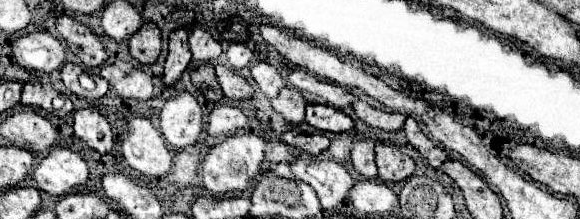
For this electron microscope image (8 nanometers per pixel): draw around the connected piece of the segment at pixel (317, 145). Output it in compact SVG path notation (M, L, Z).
M284 132L280 136L280 140L298 148L298 150L308 152L308 154L320 154L328 148L328 138L324 134L298 134L298 136L294 136L294 132Z

